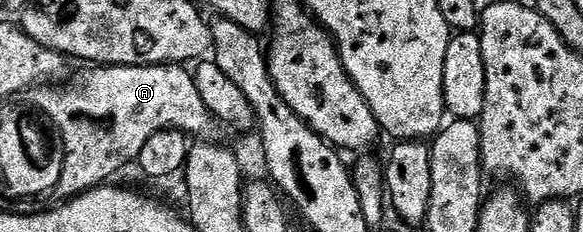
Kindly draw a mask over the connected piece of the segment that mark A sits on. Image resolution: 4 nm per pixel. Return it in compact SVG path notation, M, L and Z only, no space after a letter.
M107 65L94 67L67 89L35 87L26 90L24 100L35 105L45 120L58 128L64 152L60 157L60 183L56 190L62 199L78 197L90 189L107 184L126 164L137 162L138 156L152 135L163 129L178 129L187 135L210 135L216 128L214 116L204 107L200 91L196 91L193 72L182 65Z

